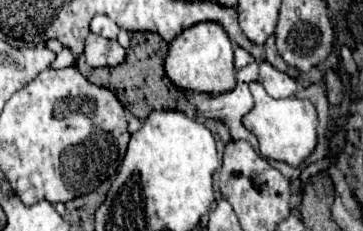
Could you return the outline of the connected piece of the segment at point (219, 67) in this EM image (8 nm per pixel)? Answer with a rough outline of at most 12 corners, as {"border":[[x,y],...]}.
{"border":[[217,22],[183,30],[165,72],[183,90],[235,86],[233,48]]}

